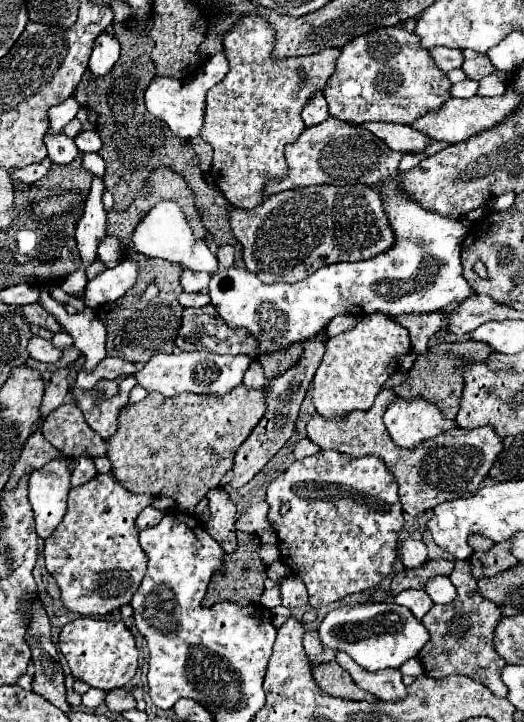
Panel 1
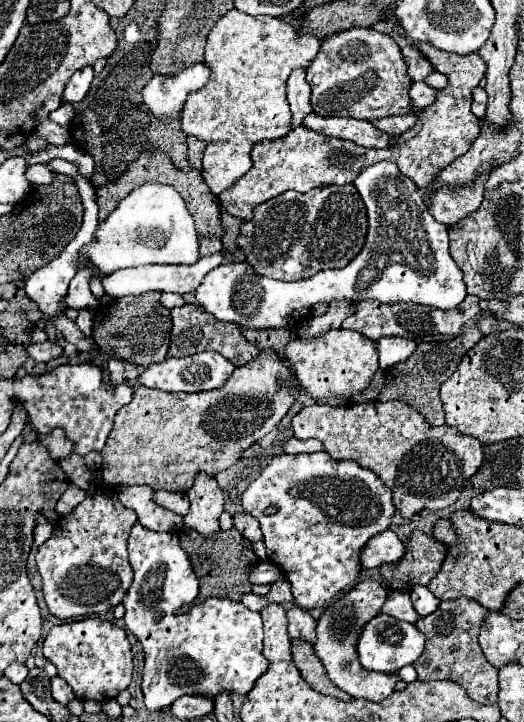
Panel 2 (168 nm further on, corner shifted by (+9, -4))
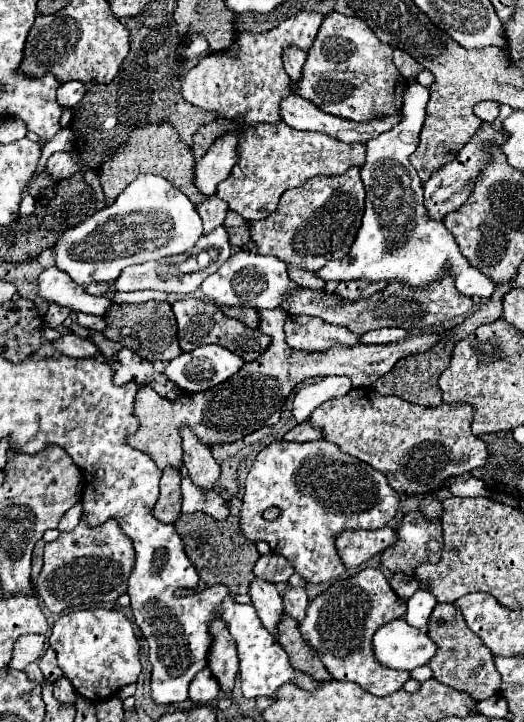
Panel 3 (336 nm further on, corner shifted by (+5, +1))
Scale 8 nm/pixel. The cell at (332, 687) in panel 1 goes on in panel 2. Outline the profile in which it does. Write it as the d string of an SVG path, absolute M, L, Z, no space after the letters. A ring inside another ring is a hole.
M291 640L291 654L293 654L293 662L297 666L297 670L301 672L303 680L315 690L321 692L325 696L335 696L341 700L351 700L351 696L343 690L339 690L327 676L321 660L315 656L313 648L309 642L301 642L301 640Z

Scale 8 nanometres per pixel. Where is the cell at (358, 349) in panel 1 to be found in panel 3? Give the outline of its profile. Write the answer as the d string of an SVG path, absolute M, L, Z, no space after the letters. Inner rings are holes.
M289 315L285 321L285 335L287 345L291 349L307 353L325 353L337 345L353 347L359 343L359 335L355 335L353 331L305 315L303 317Z

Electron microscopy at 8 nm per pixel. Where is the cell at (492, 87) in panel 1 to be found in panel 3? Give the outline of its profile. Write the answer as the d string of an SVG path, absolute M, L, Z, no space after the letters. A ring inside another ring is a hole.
M479 101L475 105L475 115L483 121L493 121L499 115L499 105L495 101Z

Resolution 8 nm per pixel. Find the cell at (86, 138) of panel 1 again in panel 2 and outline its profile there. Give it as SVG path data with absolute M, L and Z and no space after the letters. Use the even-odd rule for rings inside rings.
M35 164L31 168L27 168L27 180L35 182L35 184L49 184L53 182L53 170L49 170L47 164Z

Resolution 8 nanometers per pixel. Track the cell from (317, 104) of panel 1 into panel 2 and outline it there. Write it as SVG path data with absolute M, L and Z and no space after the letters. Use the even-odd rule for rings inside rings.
M293 70L287 80L287 102L293 112L293 126L299 126L301 120L311 112L311 88L305 80L305 70Z

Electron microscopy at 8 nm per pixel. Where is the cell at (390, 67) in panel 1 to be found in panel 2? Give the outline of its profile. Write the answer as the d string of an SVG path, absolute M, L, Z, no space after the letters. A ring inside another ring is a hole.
M349 28L325 36L317 58L307 68L313 112L319 116L349 116L377 120L393 114L409 114L411 80L397 42L373 28Z

